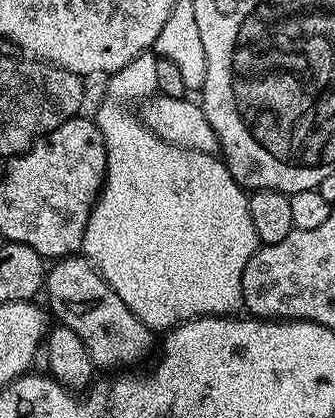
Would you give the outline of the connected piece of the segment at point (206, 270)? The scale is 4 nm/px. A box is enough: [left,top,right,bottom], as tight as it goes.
[83,52,258,331]

